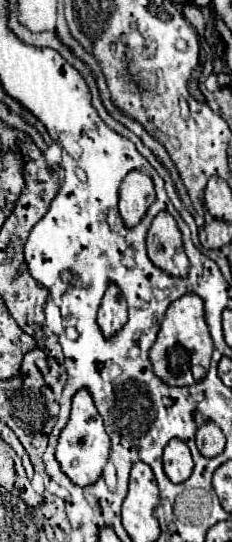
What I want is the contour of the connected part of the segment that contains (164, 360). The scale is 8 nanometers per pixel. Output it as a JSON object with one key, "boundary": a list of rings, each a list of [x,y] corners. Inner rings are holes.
{"boundary":[[[187,293],[179,299],[175,299],[161,323],[159,335],[155,345],[151,347],[151,363],[157,377],[167,381],[169,385],[193,385],[195,379],[191,375],[191,357],[211,357],[213,353],[213,339],[205,321],[205,309],[203,299],[195,293]]]}

